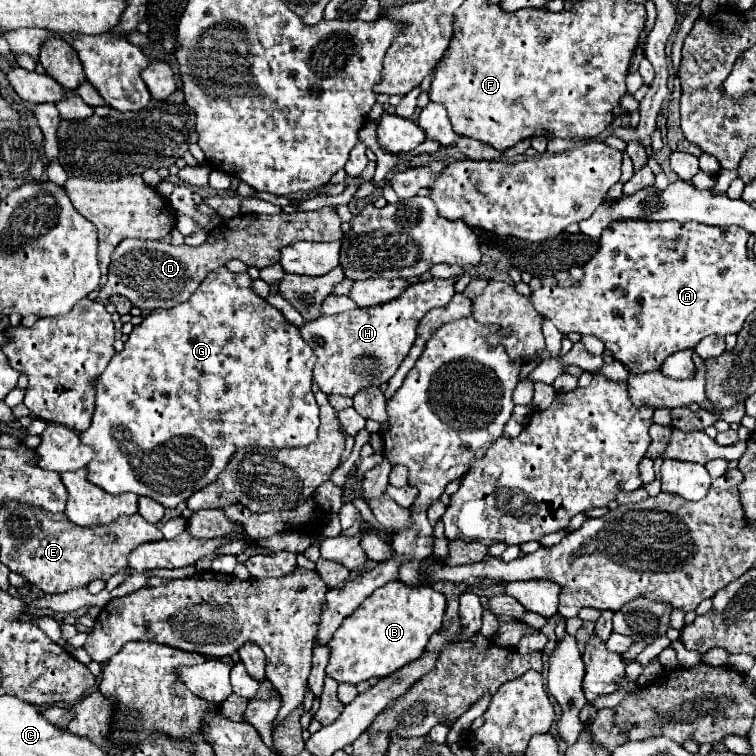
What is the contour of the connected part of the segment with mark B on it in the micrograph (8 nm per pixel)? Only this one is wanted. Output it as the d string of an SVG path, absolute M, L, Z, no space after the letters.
M390 581L364 599L364 603L348 615L336 629L330 645L330 663L326 675L338 683L360 683L372 677L388 677L400 667L416 661L428 639L440 631L446 611L446 597L430 585L408 589L402 581Z

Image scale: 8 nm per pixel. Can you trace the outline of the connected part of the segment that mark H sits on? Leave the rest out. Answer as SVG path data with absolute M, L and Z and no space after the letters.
M448 277L448 279L428 279L428 281L418 281L414 285L410 285L408 289L404 289L404 293L396 299L390 301L388 305L374 305L372 309L354 309L348 313L340 313L340 315L330 315L330 317L320 317L312 323L306 323L300 327L302 339L314 349L318 363L314 367L314 381L318 383L320 391L330 395L344 395L344 397L354 397L360 389L368 387L368 385L380 385L384 381L388 381L396 369L400 367L400 363L404 361L404 357L410 353L410 347L416 339L416 327L418 321L434 307L444 307L454 291L454 283L456 277Z

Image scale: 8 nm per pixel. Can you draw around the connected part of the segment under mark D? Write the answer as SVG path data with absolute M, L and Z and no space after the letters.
M322 207L310 213L278 213L278 215L238 215L234 219L222 221L212 229L206 241L198 247L180 245L174 247L166 241L142 241L124 239L114 255L108 269L108 283L100 289L98 297L108 299L112 295L128 297L142 311L152 311L156 307L170 309L196 291L196 287L206 279L208 273L216 271L230 259L240 259L248 267L268 267L280 261L280 249L296 241L338 241L342 239L340 217L334 207Z

